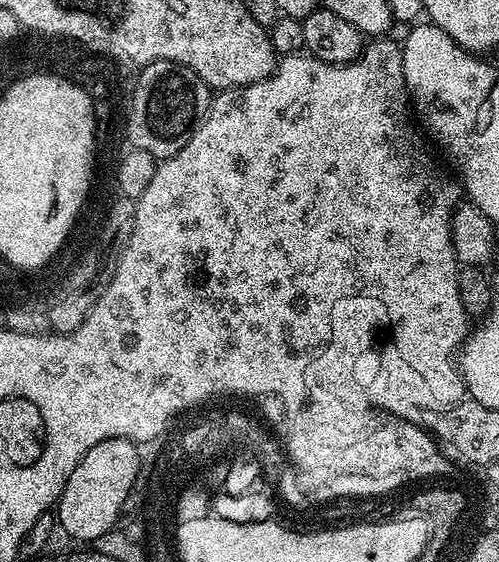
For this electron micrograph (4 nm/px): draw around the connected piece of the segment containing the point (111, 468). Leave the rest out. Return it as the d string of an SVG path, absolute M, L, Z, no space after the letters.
M109 438L97 442L81 462L69 474L65 490L59 495L57 515L61 526L72 541L87 536L100 535L104 530L112 530L120 523L119 511L131 496L131 491L140 483L136 464L141 460L141 452L131 452L131 444L121 438Z

